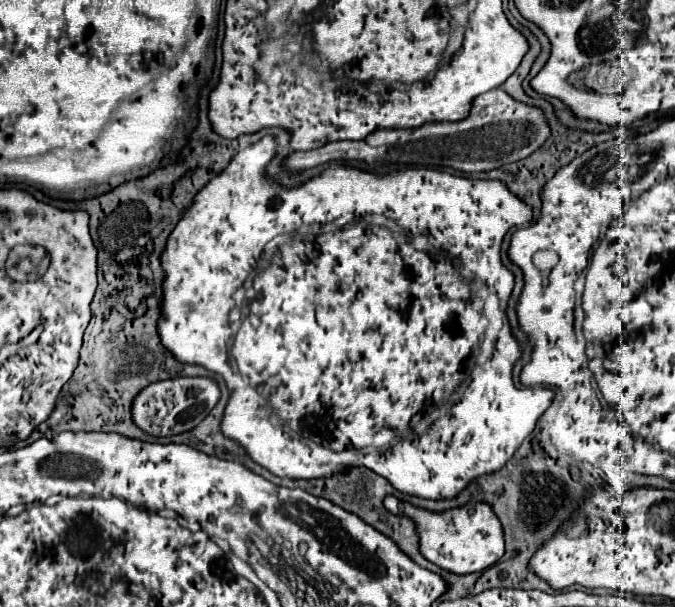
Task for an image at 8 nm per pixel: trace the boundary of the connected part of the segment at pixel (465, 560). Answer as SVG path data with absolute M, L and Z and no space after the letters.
M387 496L385 508L393 514L405 514L417 524L417 530L421 536L421 554L443 570L449 570L455 574L481 572L493 566L503 556L501 522L497 520L493 508L489 508L489 504L485 502L467 502L455 510L429 512L409 502L401 502L395 496Z

